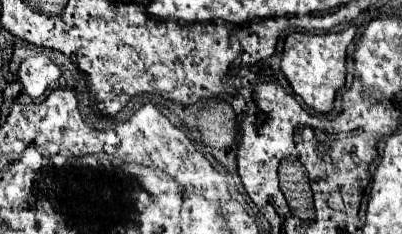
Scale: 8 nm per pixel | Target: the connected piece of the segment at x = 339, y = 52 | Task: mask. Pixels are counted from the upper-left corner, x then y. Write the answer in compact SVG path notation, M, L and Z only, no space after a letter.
M349 26L347 30L335 34L289 34L285 40L281 70L289 80L293 92L303 98L303 102L317 112L331 112L337 90L345 84L345 52L351 40L355 38L357 28Z

